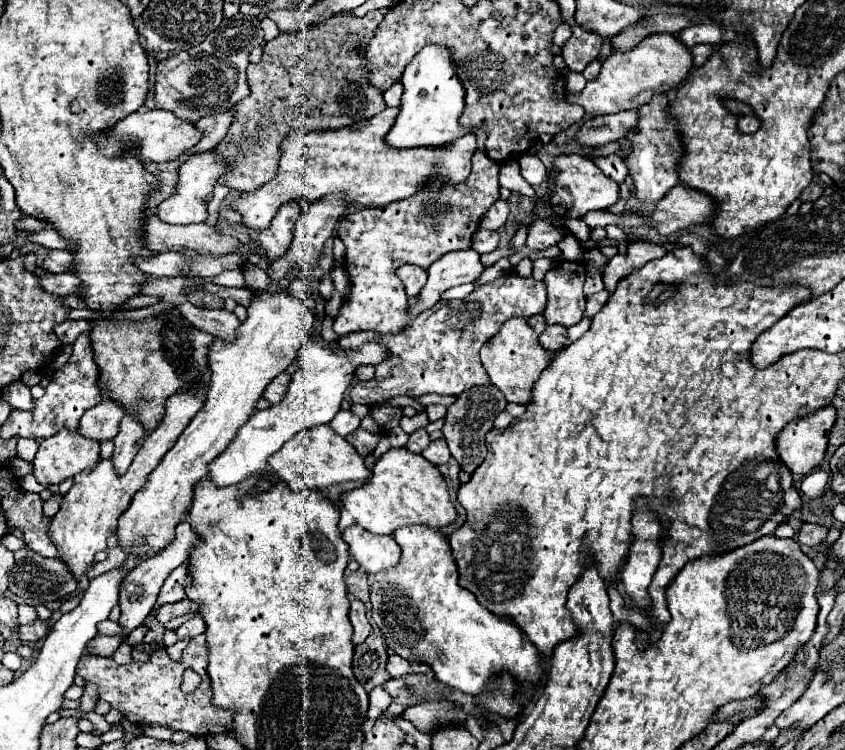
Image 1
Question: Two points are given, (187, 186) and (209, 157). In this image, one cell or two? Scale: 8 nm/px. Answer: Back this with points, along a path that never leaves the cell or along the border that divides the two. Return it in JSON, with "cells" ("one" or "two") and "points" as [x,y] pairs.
{"cells":"one","points":[[196,185]]}

